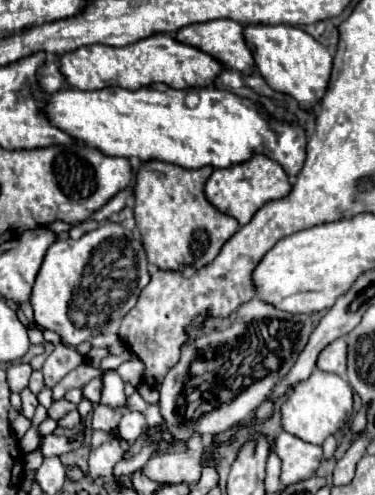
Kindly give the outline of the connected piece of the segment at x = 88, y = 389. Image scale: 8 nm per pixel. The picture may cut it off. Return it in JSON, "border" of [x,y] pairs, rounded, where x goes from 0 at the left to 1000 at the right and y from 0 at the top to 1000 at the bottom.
{"border":[[[248,764],[232,780],[221,780],[221,804],[243,808],[248,816],[264,816],[264,808],[269,808],[269,780],[275,780],[269,764]]]}

